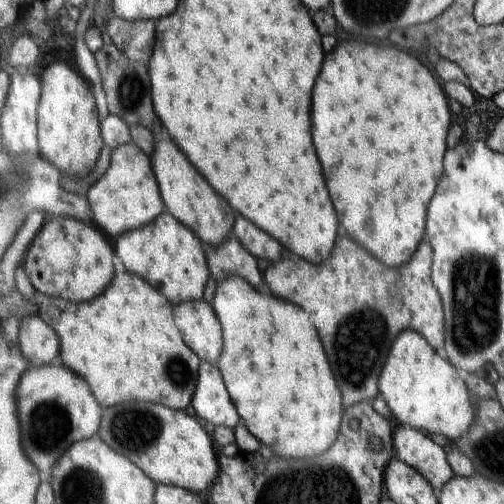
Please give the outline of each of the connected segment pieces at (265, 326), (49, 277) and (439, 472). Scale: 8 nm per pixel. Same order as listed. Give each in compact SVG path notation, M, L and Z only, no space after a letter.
M236 274L226 276L226 278L222 278L222 280L217 283L212 306L216 313L218 324L220 324L220 328L222 329L222 334L224 334L224 348L222 348L222 354L220 354L220 358L218 359L217 367L222 375L228 394L242 422L246 425L248 432L250 432L255 439L258 439L262 445L266 445L272 449L274 454L278 454L279 457L286 456L286 458L310 459L311 457L326 452L336 440L344 406L340 390L338 390L338 386L336 386L336 382L334 382L334 376L332 376L332 372L330 372L328 358L326 358L326 354L324 354L324 350L322 350L322 344L320 344L320 340L318 340L316 328L314 328L314 324L310 322L310 316L308 316L304 310L296 308L294 304L288 304L288 302L284 302L284 300L276 300L276 298L272 298L272 296L264 296L264 294L256 290L250 282L246 282L246 279L236 276Z
M56 216L44 220L22 260L28 280L39 295L63 298L75 303L93 301L108 289L114 276L112 262L116 264L108 240L96 228L92 228L92 224Z
M400 426L393 433L393 447L394 457L415 468L433 487L435 495L454 476L444 448L422 431Z

